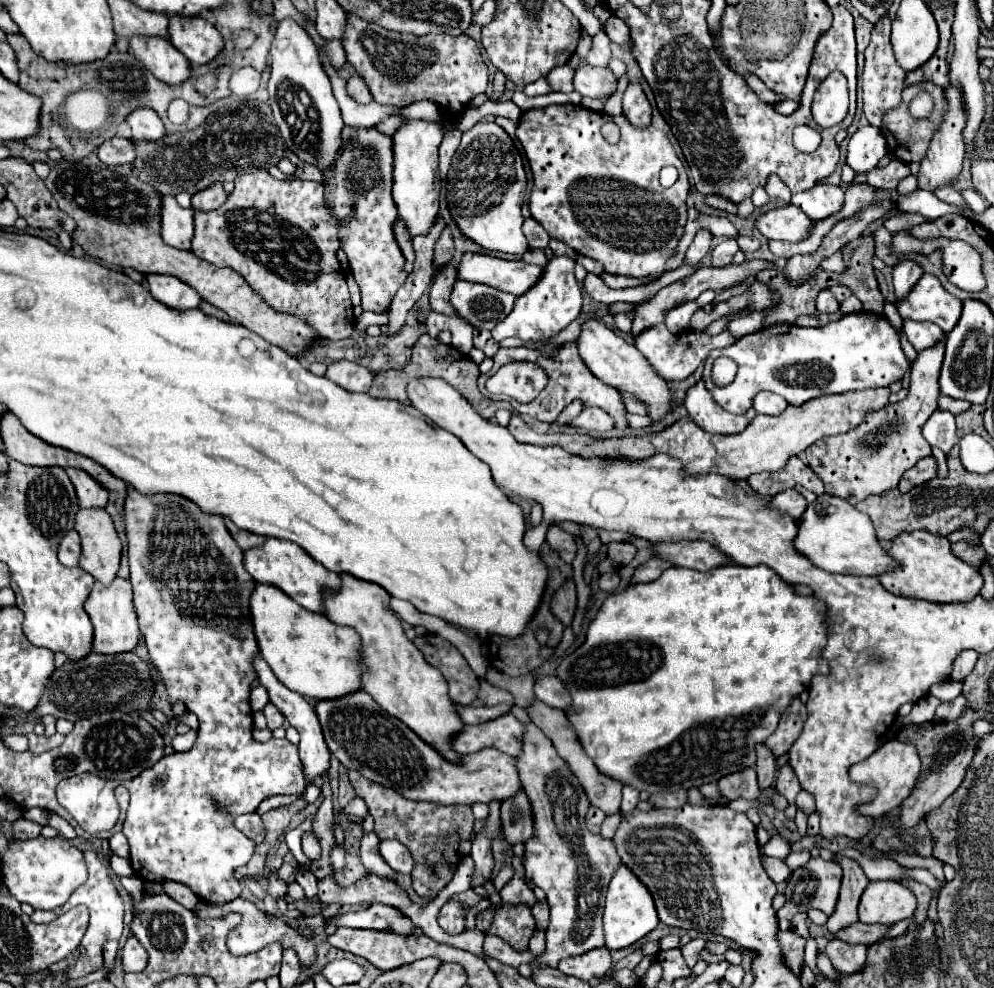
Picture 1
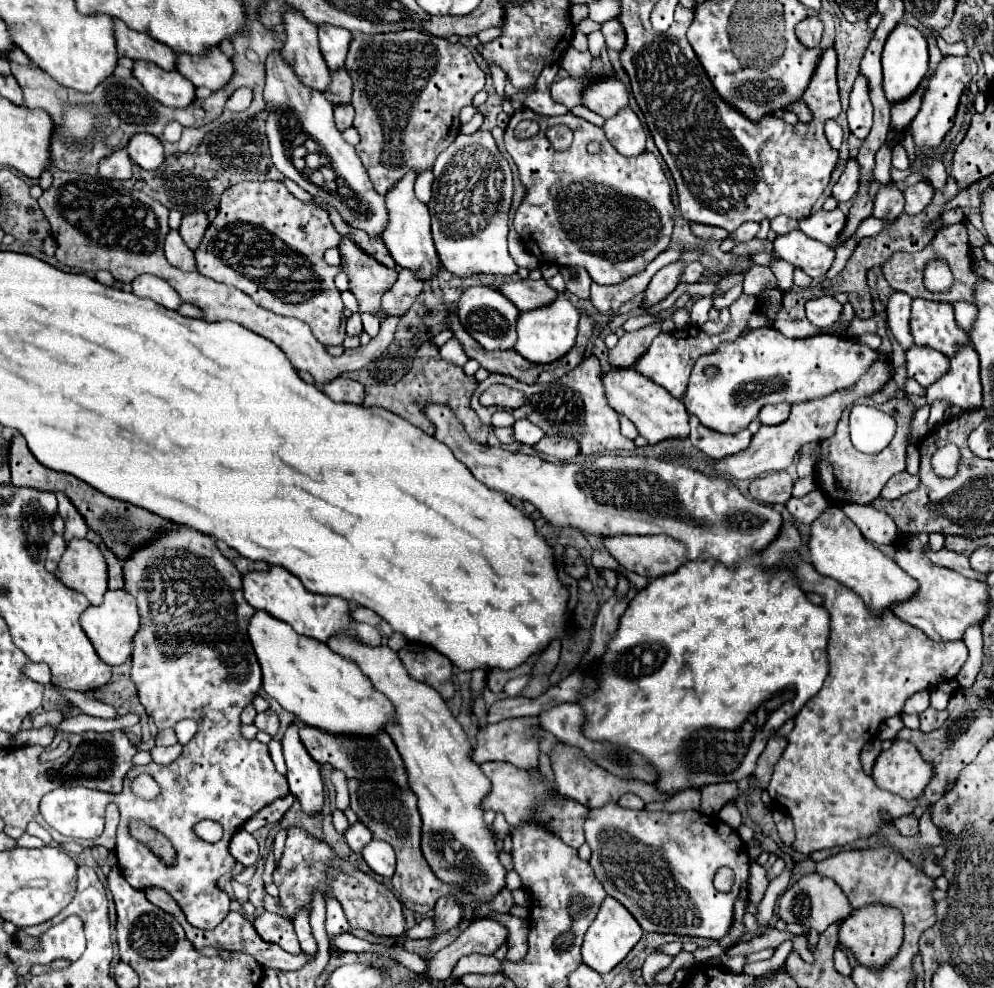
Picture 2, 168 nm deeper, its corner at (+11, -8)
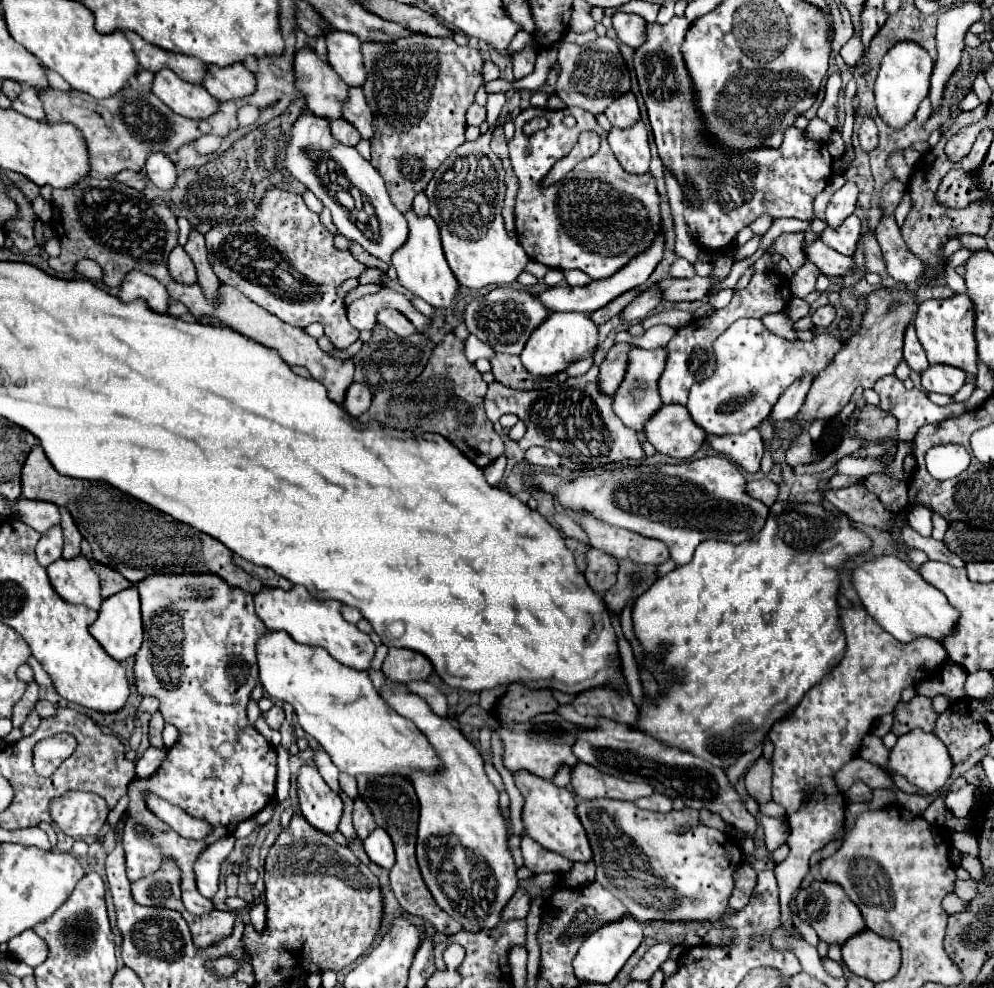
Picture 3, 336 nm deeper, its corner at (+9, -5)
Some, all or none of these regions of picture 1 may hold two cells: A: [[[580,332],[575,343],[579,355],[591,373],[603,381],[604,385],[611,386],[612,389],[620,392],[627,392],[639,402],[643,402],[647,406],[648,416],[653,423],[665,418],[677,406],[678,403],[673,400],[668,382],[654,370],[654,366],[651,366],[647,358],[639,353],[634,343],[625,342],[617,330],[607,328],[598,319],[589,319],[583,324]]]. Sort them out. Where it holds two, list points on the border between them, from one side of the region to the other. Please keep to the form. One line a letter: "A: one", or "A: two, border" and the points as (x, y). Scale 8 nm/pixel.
A: one

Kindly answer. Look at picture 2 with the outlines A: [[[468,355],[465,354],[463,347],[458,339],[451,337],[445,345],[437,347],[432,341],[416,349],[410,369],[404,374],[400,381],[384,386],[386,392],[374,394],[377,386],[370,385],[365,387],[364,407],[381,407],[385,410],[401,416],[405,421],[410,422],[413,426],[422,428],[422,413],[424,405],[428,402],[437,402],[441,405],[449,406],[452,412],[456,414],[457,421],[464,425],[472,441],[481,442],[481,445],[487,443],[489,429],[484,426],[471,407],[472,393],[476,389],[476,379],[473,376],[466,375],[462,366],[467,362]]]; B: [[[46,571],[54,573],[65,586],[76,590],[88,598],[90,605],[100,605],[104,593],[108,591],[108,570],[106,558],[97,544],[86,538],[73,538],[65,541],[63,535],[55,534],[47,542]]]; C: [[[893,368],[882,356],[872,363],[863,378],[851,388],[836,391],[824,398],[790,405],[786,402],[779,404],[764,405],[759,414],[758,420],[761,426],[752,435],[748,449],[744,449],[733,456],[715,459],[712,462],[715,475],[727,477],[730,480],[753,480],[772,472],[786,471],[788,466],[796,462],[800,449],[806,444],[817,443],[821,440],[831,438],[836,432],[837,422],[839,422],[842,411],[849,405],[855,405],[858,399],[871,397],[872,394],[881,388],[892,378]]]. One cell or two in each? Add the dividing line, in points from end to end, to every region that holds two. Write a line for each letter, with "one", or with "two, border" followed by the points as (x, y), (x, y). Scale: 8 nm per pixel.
A: two, border (439, 347), (438, 352), (446, 361), (450, 361), (460, 367)
B: two, border (67, 541), (63, 554), (53, 572)
C: two, border (791, 405), (785, 419), (773, 425), (761, 425)

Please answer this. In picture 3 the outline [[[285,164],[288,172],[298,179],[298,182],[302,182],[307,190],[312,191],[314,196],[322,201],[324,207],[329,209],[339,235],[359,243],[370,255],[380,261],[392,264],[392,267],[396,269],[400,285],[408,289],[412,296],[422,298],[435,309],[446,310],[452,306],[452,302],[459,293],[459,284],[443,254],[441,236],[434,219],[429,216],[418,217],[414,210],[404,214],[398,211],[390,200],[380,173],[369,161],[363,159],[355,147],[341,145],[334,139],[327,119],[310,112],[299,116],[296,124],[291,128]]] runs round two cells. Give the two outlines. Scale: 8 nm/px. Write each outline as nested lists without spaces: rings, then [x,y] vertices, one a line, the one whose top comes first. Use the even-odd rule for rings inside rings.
[[[306,112],[291,128],[286,168],[331,212],[339,235],[359,243],[370,255],[391,264],[392,255],[409,236],[407,219],[392,204],[384,179],[355,147],[341,145],[330,132],[327,119]]]
[[[414,210],[404,215],[409,230],[408,240],[396,250],[391,260],[392,267],[396,269],[397,279],[412,296],[422,298],[435,309],[449,309],[459,293],[459,284],[443,254],[438,226],[434,219],[429,216],[418,217]]]

